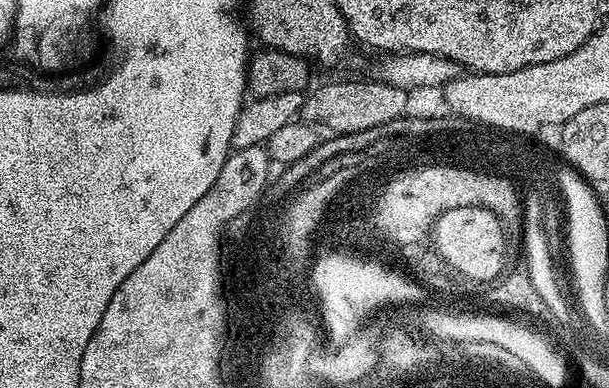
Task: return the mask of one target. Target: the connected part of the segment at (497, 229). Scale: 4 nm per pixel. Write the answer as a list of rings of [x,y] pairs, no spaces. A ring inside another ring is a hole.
[[[461,206],[444,212],[438,217],[438,244],[444,246],[448,259],[460,262],[463,270],[469,270],[475,282],[494,282],[503,275],[508,237],[497,211],[480,206]]]

